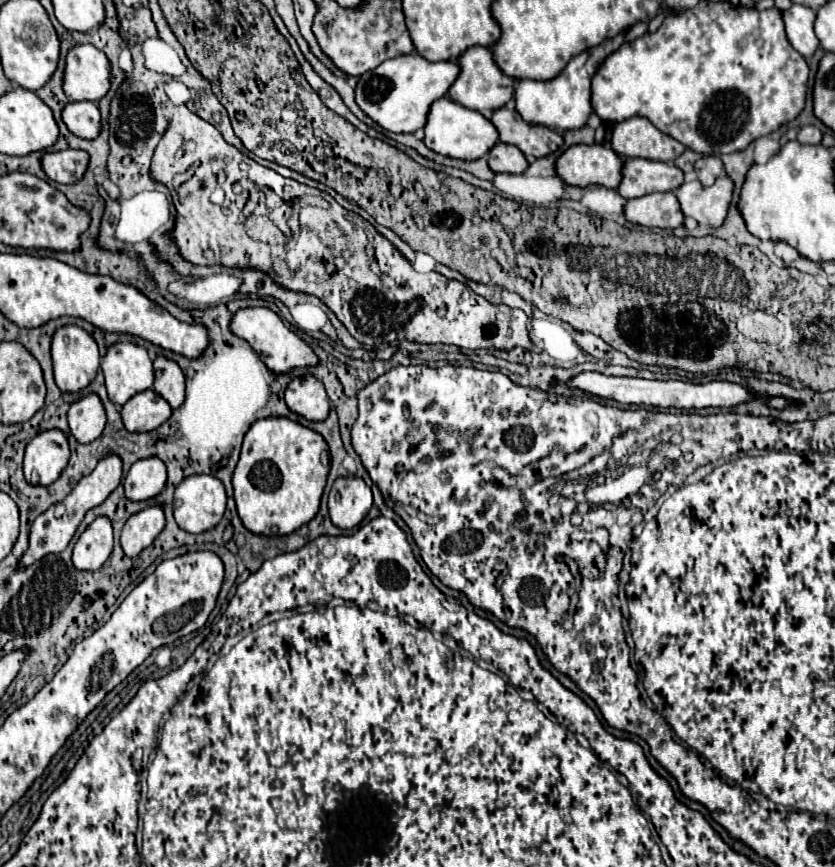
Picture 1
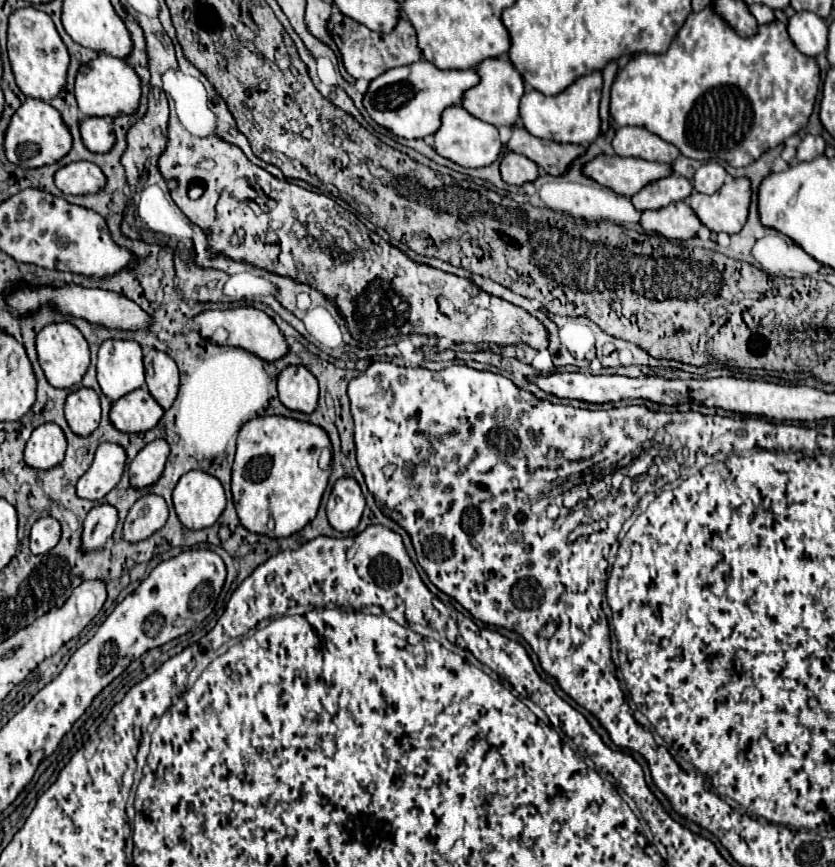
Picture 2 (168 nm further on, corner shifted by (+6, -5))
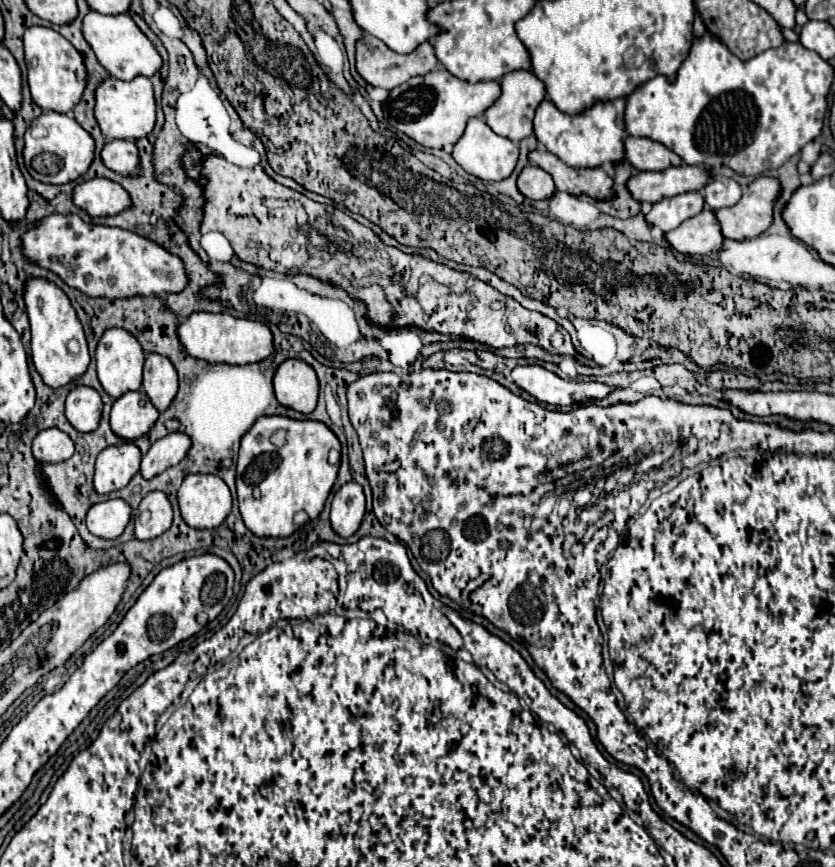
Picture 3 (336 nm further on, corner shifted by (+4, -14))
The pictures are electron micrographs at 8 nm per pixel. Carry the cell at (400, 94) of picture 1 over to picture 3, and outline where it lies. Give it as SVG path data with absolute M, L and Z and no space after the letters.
M438 66L426 76L416 76L394 88L390 98L384 102L384 118L394 130L408 134L424 148L452 148L462 138L468 120L482 116L500 98L500 92L498 82L470 84Z

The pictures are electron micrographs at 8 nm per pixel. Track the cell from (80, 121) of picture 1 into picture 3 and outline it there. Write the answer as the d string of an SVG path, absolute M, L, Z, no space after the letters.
M112 140L106 142L102 148L104 164L122 176L134 176L136 168L140 166L138 148L132 140Z

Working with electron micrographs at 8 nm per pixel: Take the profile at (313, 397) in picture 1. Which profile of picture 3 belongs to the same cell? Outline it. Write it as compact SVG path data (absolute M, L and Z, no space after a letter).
M288 358L274 374L274 392L282 406L310 414L318 402L318 378L304 360Z

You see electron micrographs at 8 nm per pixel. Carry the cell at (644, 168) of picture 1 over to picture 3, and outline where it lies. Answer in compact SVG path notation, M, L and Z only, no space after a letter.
M686 192L680 196L664 198L652 206L652 210L646 214L648 224L662 228L664 232L670 232L678 228L684 220L700 214L704 208L704 198L698 192Z

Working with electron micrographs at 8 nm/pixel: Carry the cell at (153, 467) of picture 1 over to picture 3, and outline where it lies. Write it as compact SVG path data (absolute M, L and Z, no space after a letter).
M172 432L152 444L148 454L142 456L140 474L144 478L154 478L170 466L176 466L190 450L192 440L182 432Z

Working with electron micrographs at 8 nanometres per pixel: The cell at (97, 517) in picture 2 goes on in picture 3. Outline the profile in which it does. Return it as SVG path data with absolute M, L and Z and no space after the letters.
M112 498L90 506L86 514L88 530L100 538L118 538L130 522L132 508L122 498Z

